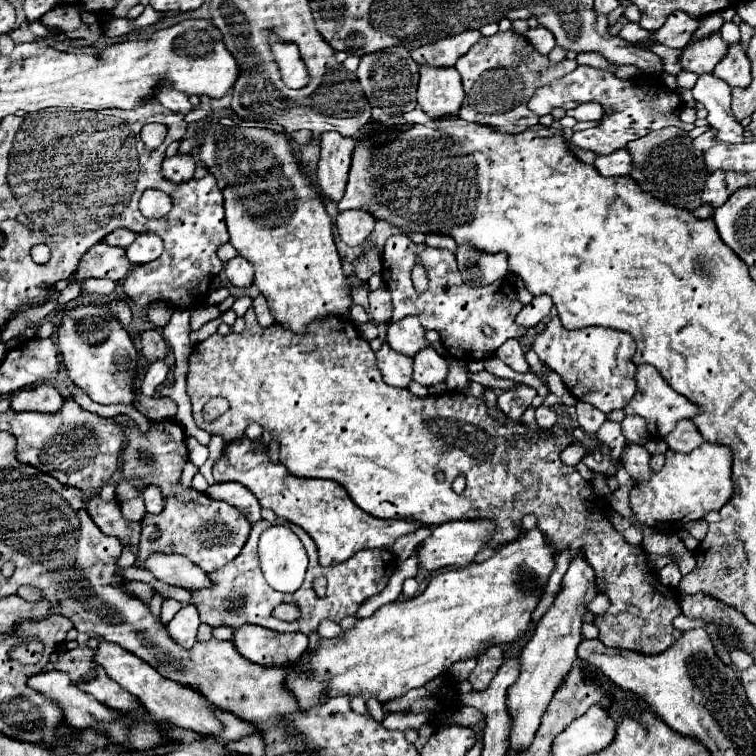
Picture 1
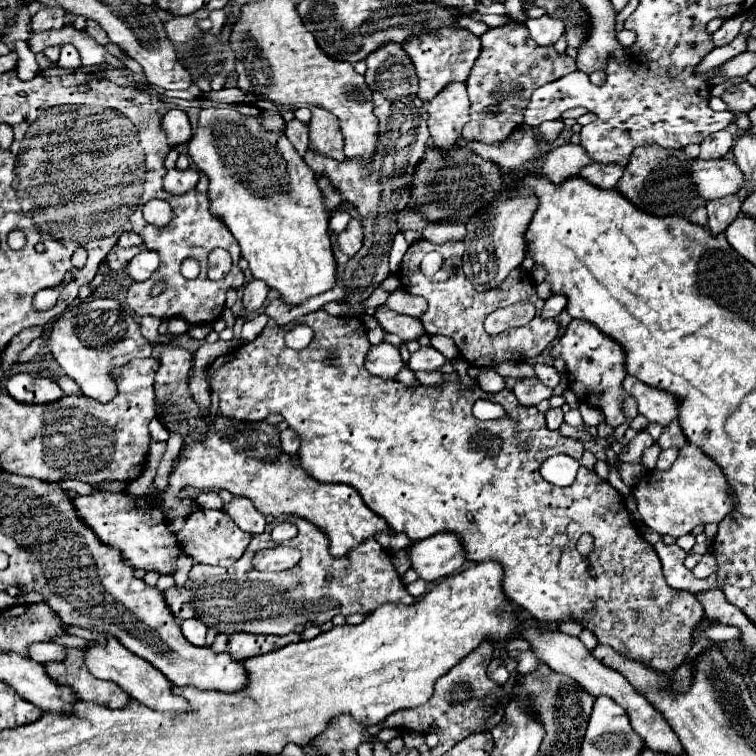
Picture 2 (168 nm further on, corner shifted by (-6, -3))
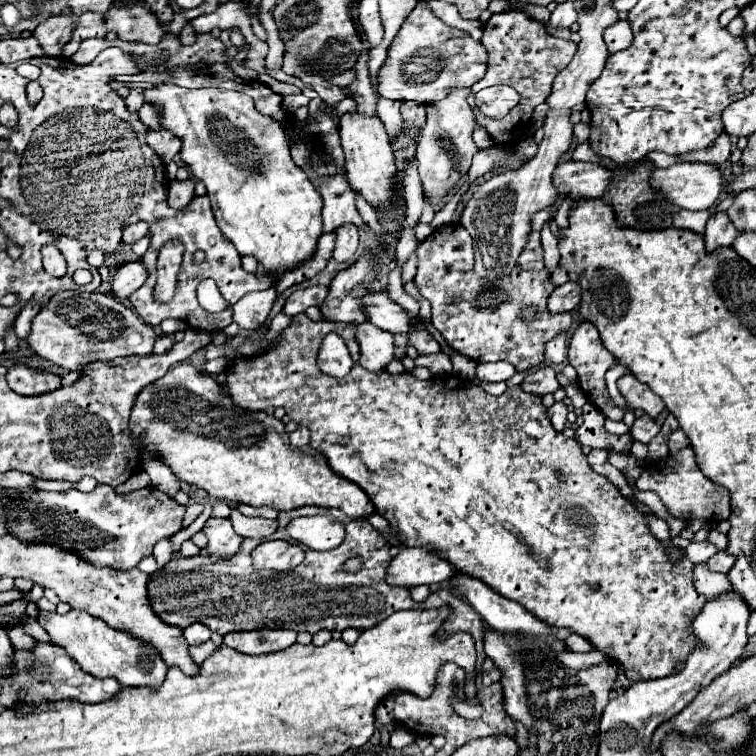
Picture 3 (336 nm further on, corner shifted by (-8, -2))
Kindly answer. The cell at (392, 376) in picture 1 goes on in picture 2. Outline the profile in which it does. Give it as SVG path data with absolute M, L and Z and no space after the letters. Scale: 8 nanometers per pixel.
M381 342L379 346L371 346L365 366L371 374L375 374L379 378L395 380L395 376L405 368L405 362L403 362L397 346Z

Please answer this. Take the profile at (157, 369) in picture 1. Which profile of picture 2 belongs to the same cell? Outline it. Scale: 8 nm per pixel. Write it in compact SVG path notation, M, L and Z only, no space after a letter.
M157 416L149 424L149 432L151 432L151 438L153 440L167 440L169 438L169 430L161 424L161 420Z

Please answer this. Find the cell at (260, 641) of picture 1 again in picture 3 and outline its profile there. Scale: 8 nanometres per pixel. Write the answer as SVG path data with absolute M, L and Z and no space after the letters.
M257 629L257 631L239 631L223 637L227 647L233 647L247 655L261 655L287 649L297 639L295 631L287 629Z

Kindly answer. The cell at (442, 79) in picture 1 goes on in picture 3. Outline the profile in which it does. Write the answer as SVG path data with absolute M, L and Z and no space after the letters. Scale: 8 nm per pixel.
M457 91L433 105L425 107L427 121L421 129L415 157L419 163L419 175L421 175L425 199L431 205L439 205L441 199L459 183L459 179L463 175L467 175L467 171L471 167L471 159L479 151L471 137L473 127L475 127L475 115L467 103L469 93L471 91Z

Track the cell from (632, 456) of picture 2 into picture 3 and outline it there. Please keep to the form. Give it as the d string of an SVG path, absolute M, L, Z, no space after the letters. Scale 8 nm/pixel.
M643 415L643 417L637 417L635 419L635 423L633 423L633 427L631 427L631 437L635 439L635 441L639 441L639 443L649 443L657 433L659 433L659 425L653 421L653 419L649 419L649 415Z

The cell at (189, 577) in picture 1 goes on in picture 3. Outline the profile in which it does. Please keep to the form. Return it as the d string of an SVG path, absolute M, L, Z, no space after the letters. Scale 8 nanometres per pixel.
M97 485L91 493L69 489L63 493L37 491L29 497L17 497L9 505L7 529L23 543L49 543L77 553L91 565L127 571L137 567L141 557L151 553L159 539L177 533L183 515L185 505L179 505L155 487L117 495L113 487Z

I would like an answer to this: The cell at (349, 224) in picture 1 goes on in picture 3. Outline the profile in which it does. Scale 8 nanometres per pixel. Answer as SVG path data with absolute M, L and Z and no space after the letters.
M341 225L339 229L335 229L333 259L339 263L349 261L357 251L357 241L359 241L359 231L355 225Z

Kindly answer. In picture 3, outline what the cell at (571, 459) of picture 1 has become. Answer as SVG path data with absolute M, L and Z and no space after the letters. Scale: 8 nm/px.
M645 514L648 521L648 527L655 537L661 542L669 542L671 540L669 526L666 521L660 519L655 515Z

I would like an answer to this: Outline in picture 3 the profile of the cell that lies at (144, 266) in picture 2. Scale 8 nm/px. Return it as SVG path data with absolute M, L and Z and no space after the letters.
M139 261L133 263L125 263L121 265L111 281L111 293L119 299L129 297L135 289L139 289L147 279L147 271Z

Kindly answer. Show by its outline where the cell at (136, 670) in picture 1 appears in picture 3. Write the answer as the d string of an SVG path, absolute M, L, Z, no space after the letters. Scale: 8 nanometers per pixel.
M71 609L67 615L41 611L39 625L49 633L53 645L67 649L81 669L93 677L115 677L121 687L159 687L165 681L167 665L153 645L141 639L137 641L137 637L131 633L113 629L105 621L91 617L85 611Z

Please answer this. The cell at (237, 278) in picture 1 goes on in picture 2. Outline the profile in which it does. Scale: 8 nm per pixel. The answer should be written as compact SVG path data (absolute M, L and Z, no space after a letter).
M251 278L249 282L245 282L243 286L243 306L247 310L255 310L263 304L265 296L267 296L269 288L263 280L257 280L257 278Z

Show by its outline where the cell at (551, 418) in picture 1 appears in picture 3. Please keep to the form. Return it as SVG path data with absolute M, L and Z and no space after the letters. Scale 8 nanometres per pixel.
M555 403L553 407L549 407L549 419L555 427L555 431L563 431L565 429L565 423L567 423L567 405L565 403Z

